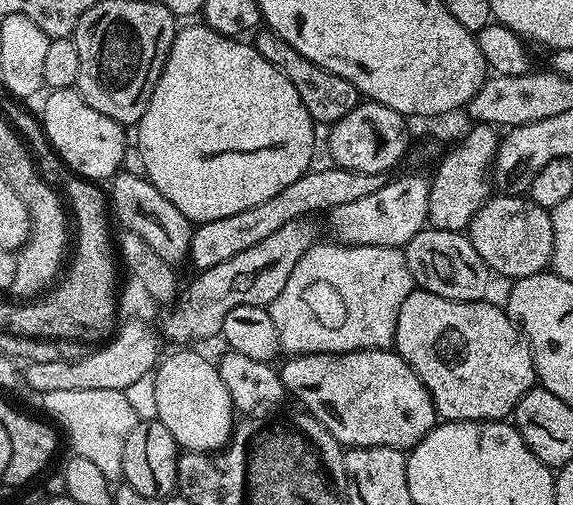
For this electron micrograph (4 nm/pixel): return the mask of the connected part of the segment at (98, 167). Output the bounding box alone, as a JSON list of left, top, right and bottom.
[39,88,126,183]

